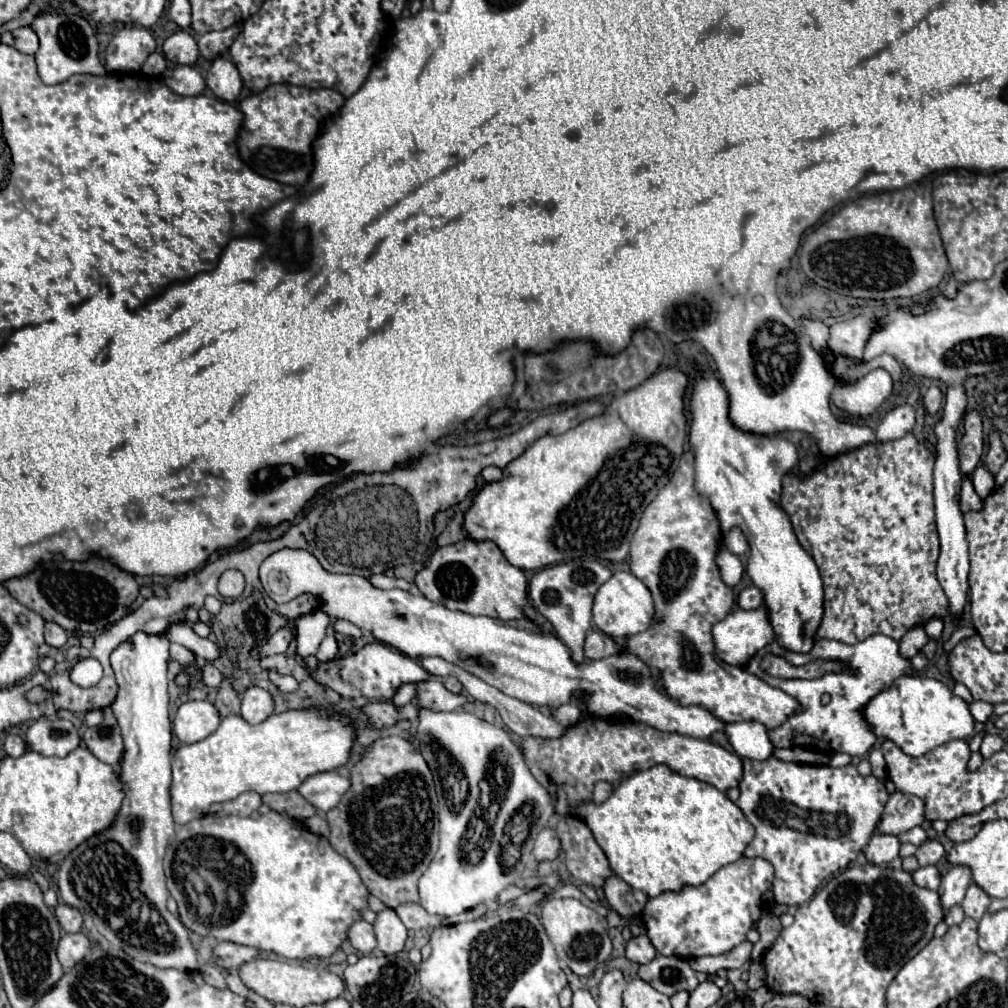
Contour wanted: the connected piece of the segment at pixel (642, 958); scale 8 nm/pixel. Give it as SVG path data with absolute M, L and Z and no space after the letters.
M646 935L632 937L628 941L628 945L626 945L626 959L634 961L634 963L648 963L648 961L652 961L652 957L656 957L656 949L648 941Z

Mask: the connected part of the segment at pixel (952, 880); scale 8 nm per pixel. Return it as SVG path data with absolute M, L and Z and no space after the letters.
M952 867L940 883L938 895L940 895L940 903L944 909L950 909L954 905L960 905L964 899L964 893L968 889L968 885L972 883L972 873L968 867Z

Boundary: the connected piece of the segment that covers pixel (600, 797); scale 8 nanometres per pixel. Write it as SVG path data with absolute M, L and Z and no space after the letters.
M600 781L600 783L596 783L596 787L594 787L594 797L592 797L592 801L594 801L596 805L600 805L600 803L604 803L604 801L610 797L610 793L612 793L612 785L606 783L606 781Z

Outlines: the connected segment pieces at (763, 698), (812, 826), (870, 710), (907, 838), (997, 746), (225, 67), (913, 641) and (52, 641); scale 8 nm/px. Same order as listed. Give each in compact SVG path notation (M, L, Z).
M686 451L680 459L674 477L658 491L656 499L648 505L640 519L640 527L632 537L630 571L650 589L654 599L654 617L646 631L626 637L626 653L632 653L642 659L650 667L652 675L658 673L666 693L680 705L706 707L714 717L722 719L724 723L760 721L768 729L774 729L798 709L798 701L788 693L760 681L756 675L746 673L742 667L732 667L726 663L720 665L714 655L714 641L710 629L716 621L724 619L734 605L734 593L722 581L718 565L714 561L720 537L720 523L716 519L714 509L710 507L710 501L698 495L694 489L692 453Z
M774 757L766 759L766 761L754 761L754 759L742 759L742 765L744 765L744 777L740 781L740 799L736 801L736 805L742 809L742 813L746 815L746 819L754 825L756 829L756 835L754 839L748 843L748 847L744 849L744 857L762 857L766 861L770 861L774 865L774 885L772 885L772 893L774 893L774 901L778 905L800 905L800 903L806 903L812 899L812 895L816 893L816 890L823 884L822 881L827 880L828 877L844 871L848 867L850 861L856 859L856 855L862 851L862 847L870 841L872 837L872 831L876 827L876 823L880 821L880 815L882 815L882 809L888 801L888 791L886 787L874 777L862 777L858 773L858 769L854 765L846 765L846 767L830 767L830 765L800 765L800 763L784 763L784 761L776 761Z
M922 675L898 677L862 707L862 715L878 739L894 741L912 757L920 757L952 739L968 739L974 731L974 717L968 711L968 703L956 697L944 683Z
M914 827L914 829L910 829L910 831L900 833L898 839L900 839L900 843L914 843L914 845L920 845L920 843L926 841L926 833L924 833L924 829Z
M986 735L984 739L982 739L982 747L980 747L980 753L982 753L982 757L990 757L990 755L994 755L996 751L1000 751L1004 747L1004 741L998 737L998 735Z
M224 57L214 59L206 75L206 85L218 99L228 103L236 101L242 91L242 81L240 81L240 73L236 65Z
M916 627L916 629L910 629L902 639L900 639L900 655L910 659L914 655L918 655L918 651L928 643L928 637L924 633L922 627Z
M46 621L44 623L44 639L50 647L64 647L66 639L68 639L68 633L58 623Z

